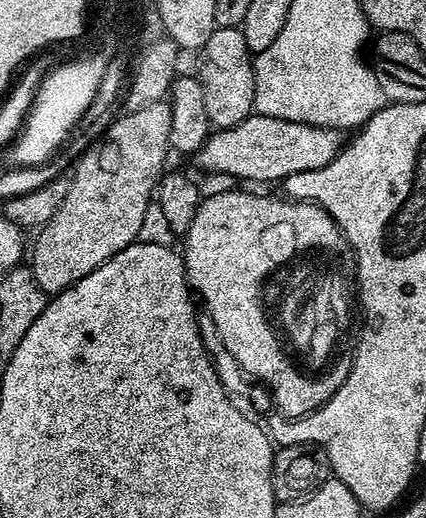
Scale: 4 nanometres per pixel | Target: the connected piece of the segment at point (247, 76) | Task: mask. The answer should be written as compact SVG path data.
M242 28L212 29L209 39L201 50L203 62L197 76L205 91L205 115L209 115L216 130L237 127L246 117L252 116L255 108L255 71L253 54L245 43Z

